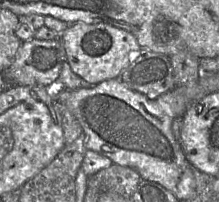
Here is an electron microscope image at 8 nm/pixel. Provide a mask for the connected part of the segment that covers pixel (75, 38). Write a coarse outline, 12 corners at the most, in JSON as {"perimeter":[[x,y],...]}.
{"perimeter":[[106,23],[58,35],[72,71],[90,85],[117,79],[142,51]]}

